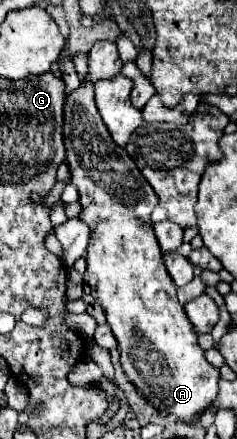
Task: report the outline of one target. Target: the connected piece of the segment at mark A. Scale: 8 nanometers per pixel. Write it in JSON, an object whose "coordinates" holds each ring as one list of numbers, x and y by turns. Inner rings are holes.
{"coordinates":[[81,85,81,89,65,99,63,137,67,147,67,163,71,169,71,183,77,185,79,201,83,205,79,219,83,219,91,229,85,279,91,287,91,295,103,307,115,339,119,341,121,367,129,383,139,389,145,399,159,411,175,415,181,423,193,423,195,417,209,409,215,401,215,395,219,393,217,381,221,375,219,369,205,359,205,351,197,343,197,333,177,299,175,283,171,283,171,277,163,267,163,253,151,225,151,211,157,205,157,195,139,173,135,161,127,155,127,151,113,143,93,99,89,99,89,103,81,99,83,93,85,85]]}

